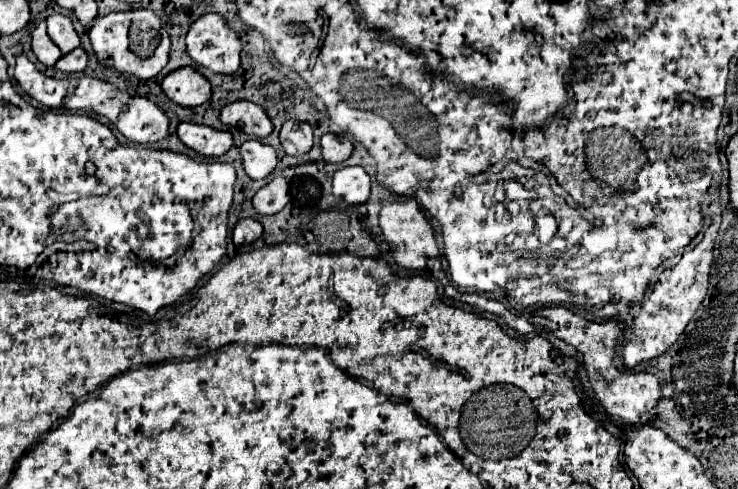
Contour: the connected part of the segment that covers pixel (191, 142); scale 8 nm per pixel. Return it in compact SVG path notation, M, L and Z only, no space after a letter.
M180 123L178 137L186 147L190 147L202 157L220 157L234 143L230 131L218 131L196 123Z

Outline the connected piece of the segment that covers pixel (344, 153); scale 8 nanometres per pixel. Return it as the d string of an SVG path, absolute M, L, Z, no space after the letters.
M326 133L326 135L322 135L320 145L322 145L322 157L330 165L338 165L338 163L346 161L352 153L352 141L350 141L350 147L348 147L348 139L342 137L342 135Z

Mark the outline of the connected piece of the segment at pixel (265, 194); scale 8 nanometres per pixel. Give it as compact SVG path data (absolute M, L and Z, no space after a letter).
M276 177L268 185L264 185L252 199L256 213L260 215L274 215L284 209L290 201L288 197L288 181L284 177Z

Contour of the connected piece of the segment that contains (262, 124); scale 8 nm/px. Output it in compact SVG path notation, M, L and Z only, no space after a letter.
M236 101L220 111L220 121L230 127L238 127L252 137L266 137L272 133L272 123L262 107L250 101Z

